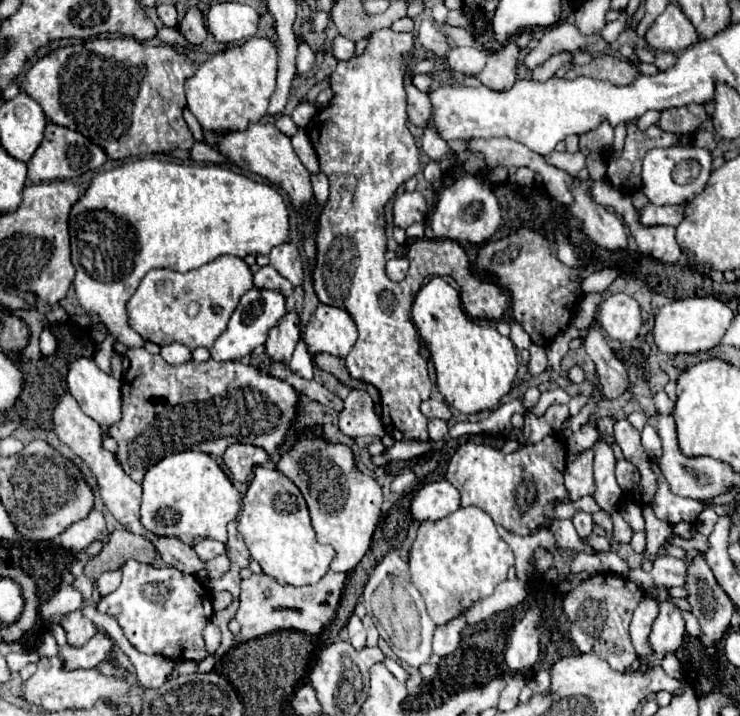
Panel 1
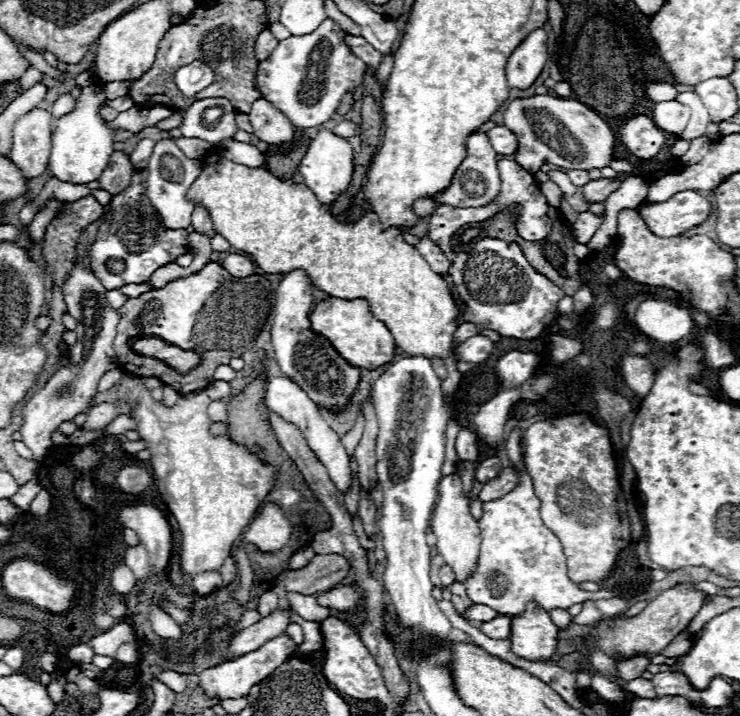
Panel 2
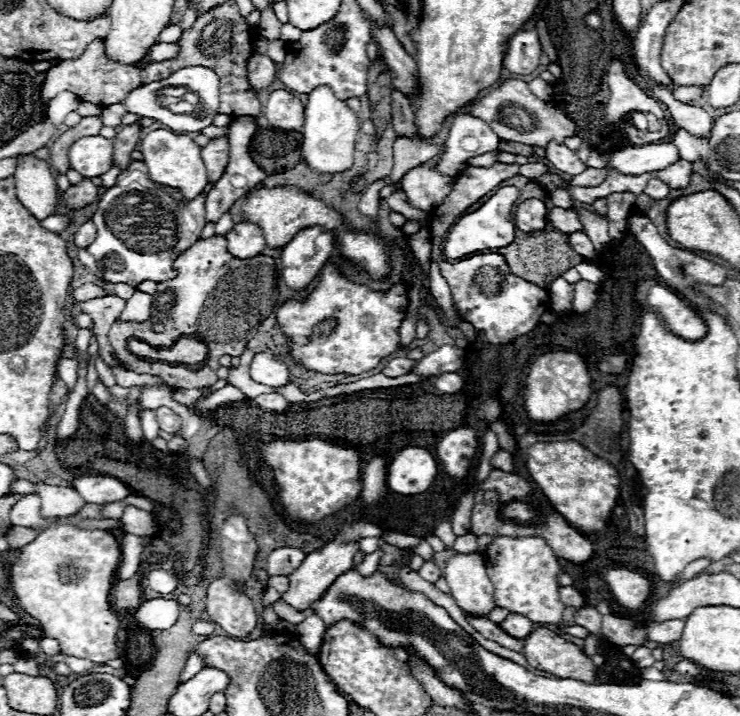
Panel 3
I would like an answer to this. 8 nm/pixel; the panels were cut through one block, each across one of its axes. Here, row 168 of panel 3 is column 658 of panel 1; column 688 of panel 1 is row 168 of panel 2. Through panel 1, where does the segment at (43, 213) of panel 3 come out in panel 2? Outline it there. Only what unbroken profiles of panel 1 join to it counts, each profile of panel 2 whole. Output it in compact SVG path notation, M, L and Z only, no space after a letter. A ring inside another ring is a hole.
M40 108L28 110L14 122L10 160L26 178L40 178L48 166L52 150L50 122L52 114Z

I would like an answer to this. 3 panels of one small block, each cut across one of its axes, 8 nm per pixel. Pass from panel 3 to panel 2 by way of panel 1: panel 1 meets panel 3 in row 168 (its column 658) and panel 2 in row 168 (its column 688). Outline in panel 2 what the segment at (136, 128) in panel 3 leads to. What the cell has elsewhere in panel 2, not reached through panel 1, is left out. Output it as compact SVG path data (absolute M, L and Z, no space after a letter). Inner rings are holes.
M114 152L114 156L110 156L110 164L102 170L98 182L102 190L116 196L118 192L130 186L132 174L134 174L134 166L130 164L130 158L124 152Z

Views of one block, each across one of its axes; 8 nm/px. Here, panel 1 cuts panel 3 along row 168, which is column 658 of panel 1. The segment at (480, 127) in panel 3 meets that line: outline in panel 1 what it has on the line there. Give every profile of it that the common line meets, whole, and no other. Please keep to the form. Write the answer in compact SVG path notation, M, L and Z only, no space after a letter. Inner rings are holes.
M646 424L644 430L642 430L642 446L646 450L646 454L652 458L652 460L658 460L662 456L662 444L660 444L660 438L656 434L656 430Z

